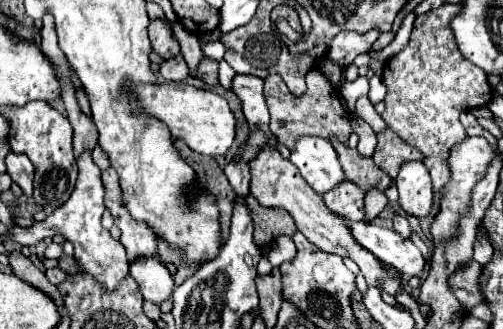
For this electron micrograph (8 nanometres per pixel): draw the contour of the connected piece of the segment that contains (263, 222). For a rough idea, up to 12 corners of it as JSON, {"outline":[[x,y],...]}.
{"outline":[[244,199],[254,223],[254,241],[270,247],[280,235],[294,235],[284,209]]}

